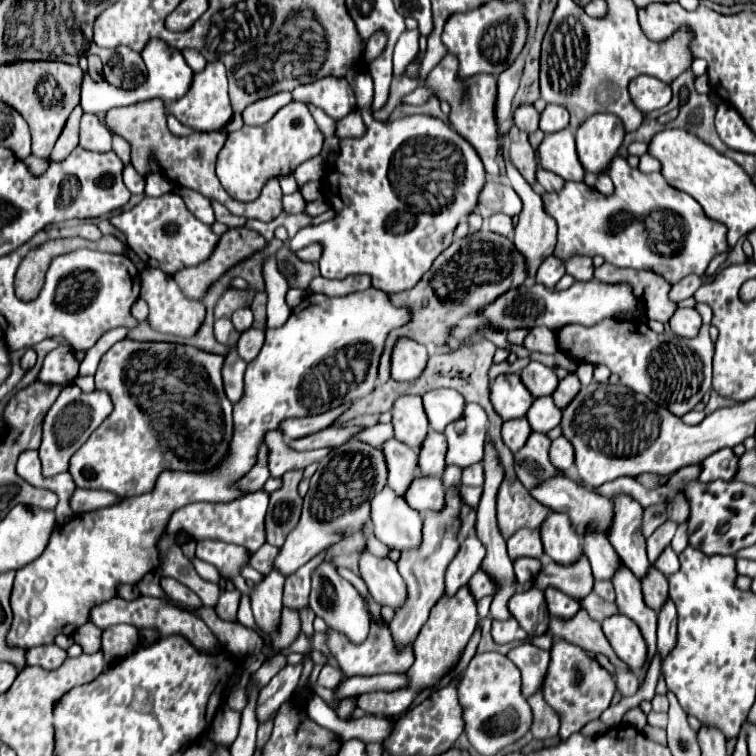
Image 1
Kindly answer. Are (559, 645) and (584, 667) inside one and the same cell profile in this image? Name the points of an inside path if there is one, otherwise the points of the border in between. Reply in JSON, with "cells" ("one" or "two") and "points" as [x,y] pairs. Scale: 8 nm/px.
{"cells":"one","points":[[574,653]]}

